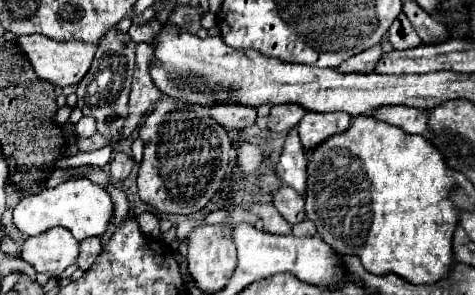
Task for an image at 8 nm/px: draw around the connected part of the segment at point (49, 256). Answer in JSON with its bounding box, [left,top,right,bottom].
[21,226,79,278]

